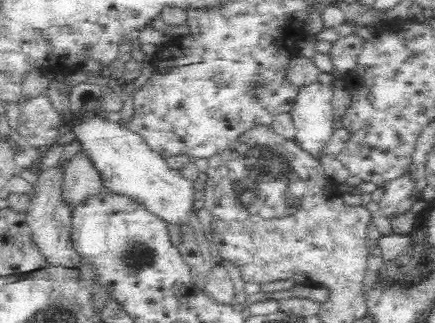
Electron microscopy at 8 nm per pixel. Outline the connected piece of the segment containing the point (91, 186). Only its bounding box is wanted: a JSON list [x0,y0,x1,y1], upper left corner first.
[60,153,104,209]

